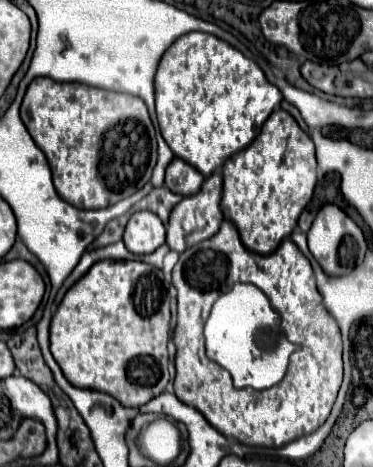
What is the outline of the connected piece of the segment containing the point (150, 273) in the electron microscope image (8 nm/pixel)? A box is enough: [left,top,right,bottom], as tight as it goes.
[50,262,170,408]

